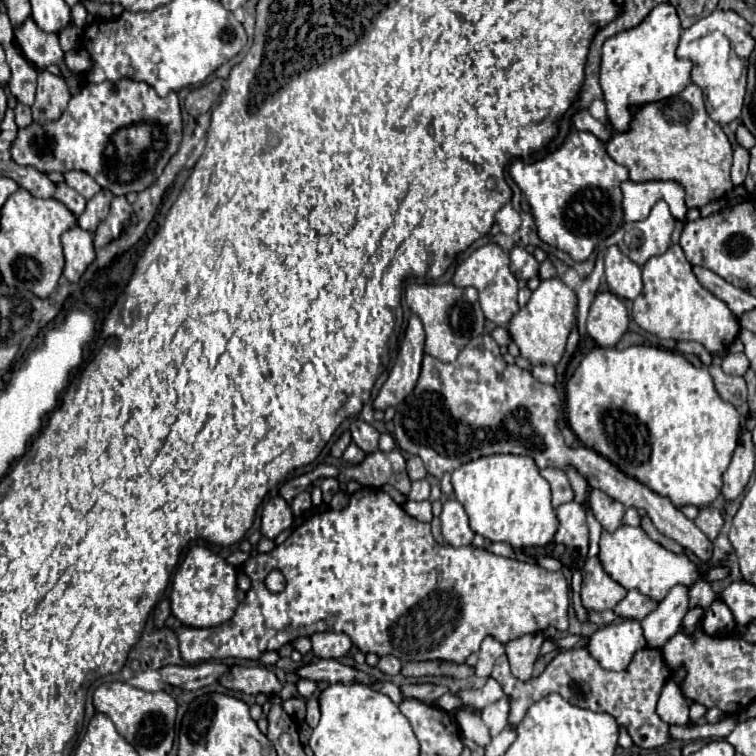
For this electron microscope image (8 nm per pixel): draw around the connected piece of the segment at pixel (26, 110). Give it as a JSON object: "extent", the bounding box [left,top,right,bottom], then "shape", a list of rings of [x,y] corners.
{"extent":[14,102,33,128],"shape":[[[20,102],[14,108],[14,114],[15,122],[19,128],[25,128],[33,122],[31,108]]]}

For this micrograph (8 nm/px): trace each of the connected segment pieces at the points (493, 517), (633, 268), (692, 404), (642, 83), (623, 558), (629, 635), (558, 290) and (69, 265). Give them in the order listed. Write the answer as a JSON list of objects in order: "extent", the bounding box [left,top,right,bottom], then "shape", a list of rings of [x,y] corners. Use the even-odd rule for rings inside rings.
[{"extent":[452,454,558,548],"shape":[[[492,454],[466,462],[452,472],[456,500],[464,506],[470,528],[492,542],[506,542],[512,548],[546,546],[558,530],[558,518],[550,504],[550,486],[536,472],[530,456]]]},{"extent":[604,246,642,300],"shape":[[[608,246],[604,254],[604,268],[606,268],[606,282],[608,288],[620,296],[634,300],[642,292],[642,270],[634,264],[626,254],[620,252],[618,246]]]},{"extent":[565,346,740,508],"shape":[[[598,346],[584,356],[572,378],[567,380],[565,393],[572,432],[584,446],[606,456],[626,476],[670,498],[676,508],[686,504],[704,508],[718,498],[722,474],[738,446],[740,416],[732,404],[726,404],[718,396],[708,368],[696,368],[683,354],[654,346],[630,346],[624,350]]]},{"extent":[600,2,690,132],"shape":[[[664,2],[652,8],[652,12],[634,28],[622,30],[608,38],[602,46],[600,84],[608,106],[608,124],[616,132],[624,132],[630,124],[630,106],[656,102],[674,96],[690,82],[690,60],[676,58],[676,46],[680,38],[680,18],[672,4]]]},{"extent":[598,526,700,600],"shape":[[[620,526],[614,532],[602,530],[600,536],[600,552],[598,552],[600,564],[604,572],[608,572],[618,584],[622,584],[626,590],[640,590],[642,594],[654,598],[654,600],[664,600],[666,594],[674,584],[694,584],[694,580],[700,580],[696,566],[690,562],[686,554],[674,554],[666,548],[662,548],[658,542],[652,542],[642,528],[630,528],[630,526]]]},{"extent":[586,620,646,672],"shape":[[[618,620],[598,628],[586,644],[592,658],[598,660],[602,668],[614,672],[624,670],[630,664],[634,652],[644,646],[646,640],[638,620]]]},{"extent":[508,278,576,366],"shape":[[[560,278],[542,280],[540,286],[532,292],[530,302],[508,324],[508,332],[520,348],[520,354],[532,364],[556,366],[564,354],[568,334],[576,326],[576,306],[576,292],[568,288]]]},{"extent":[62,226,96,282],"shape":[[[74,226],[72,230],[62,234],[62,246],[64,246],[64,256],[66,256],[64,278],[68,282],[78,282],[96,258],[92,234]]]}]

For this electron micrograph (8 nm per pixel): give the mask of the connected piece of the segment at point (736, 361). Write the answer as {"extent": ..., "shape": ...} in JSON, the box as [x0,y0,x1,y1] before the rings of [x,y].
{"extent":[722,354,750,376],"shape":[[[726,354],[722,360],[722,370],[730,376],[744,376],[748,370],[750,362],[746,354]]]}

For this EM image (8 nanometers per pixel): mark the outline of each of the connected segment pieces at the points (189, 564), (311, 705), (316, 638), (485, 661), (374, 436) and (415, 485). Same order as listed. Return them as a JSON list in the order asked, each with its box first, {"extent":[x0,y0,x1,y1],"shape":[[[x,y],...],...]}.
[{"extent":[170,546,238,628],"shape":[[[192,546],[180,564],[170,592],[172,616],[182,622],[182,626],[192,628],[212,628],[228,622],[238,606],[236,598],[236,568],[224,558],[210,552],[204,546]]]},{"extent":[306,696,320,728],"shape":[[[312,696],[312,698],[308,698],[306,706],[308,706],[308,708],[306,708],[306,722],[308,722],[310,728],[316,728],[318,720],[320,720],[320,704],[318,704],[318,700]]]},{"extent":[312,632,352,658],"shape":[[[318,632],[312,634],[312,652],[318,658],[340,658],[344,656],[352,642],[344,632]]]},{"extent":[476,638,504,678],"shape":[[[486,638],[482,642],[482,648],[478,652],[478,664],[476,664],[476,676],[480,678],[488,678],[492,674],[492,666],[496,662],[498,656],[504,654],[504,644],[494,640],[494,638]]]},{"extent":[350,420,380,452],"shape":[[[354,420],[352,426],[350,426],[350,432],[352,432],[352,440],[356,446],[360,446],[364,452],[374,452],[378,450],[378,438],[380,438],[380,432],[376,428],[372,428],[370,424],[362,422],[362,420]]]},{"extent":[408,480,430,500],"shape":[[[416,480],[412,482],[412,488],[410,488],[410,494],[408,494],[408,500],[428,500],[430,496],[430,484],[426,480]]]}]

